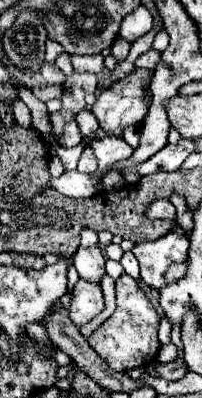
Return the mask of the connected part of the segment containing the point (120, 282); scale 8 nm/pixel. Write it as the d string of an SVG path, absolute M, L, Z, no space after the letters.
M123 273L117 279L115 293L117 293L117 309L115 309L115 313L101 327L97 327L93 335L87 337L87 343L91 345L91 349L99 357L109 361L111 369L125 373L125 371L129 371L133 367L145 367L145 365L155 361L157 351L161 349L161 343L157 339L159 315L153 309L153 305L149 303L149 299L145 297L145 293L139 289L137 281L133 277L129 277L127 273Z

